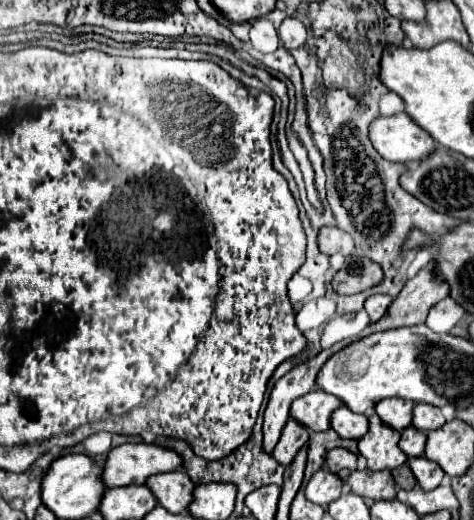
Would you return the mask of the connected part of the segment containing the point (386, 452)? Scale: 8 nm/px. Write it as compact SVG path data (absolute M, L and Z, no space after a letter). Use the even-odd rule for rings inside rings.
M373 412L369 416L369 430L359 440L359 454L367 458L369 470L393 470L407 460L397 442L399 432L391 430L391 426L381 422L381 418Z

